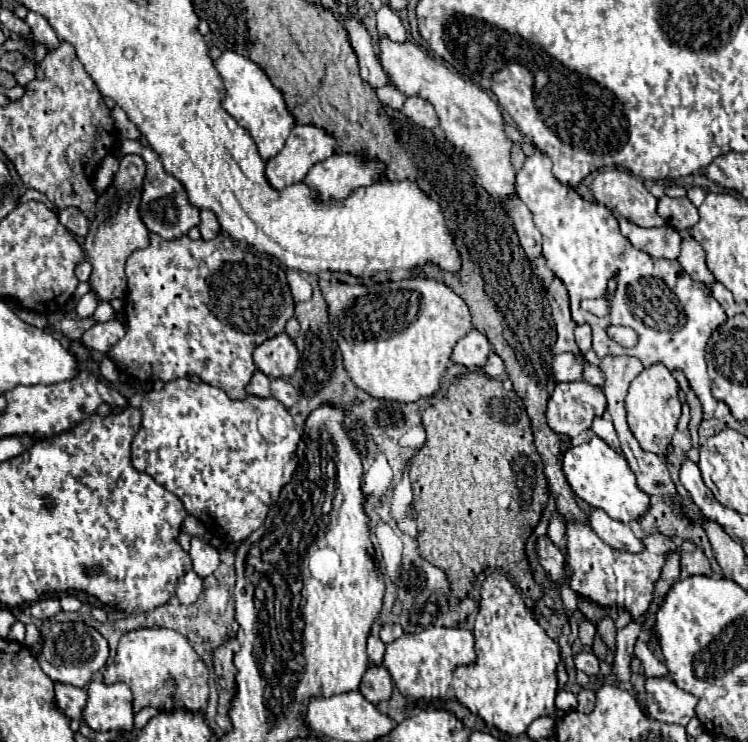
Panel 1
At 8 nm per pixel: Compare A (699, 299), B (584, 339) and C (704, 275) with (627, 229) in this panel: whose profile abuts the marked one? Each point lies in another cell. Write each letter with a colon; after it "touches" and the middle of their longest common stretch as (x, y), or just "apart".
A: touches (637, 247)
B: apart
C: touches (679, 249)

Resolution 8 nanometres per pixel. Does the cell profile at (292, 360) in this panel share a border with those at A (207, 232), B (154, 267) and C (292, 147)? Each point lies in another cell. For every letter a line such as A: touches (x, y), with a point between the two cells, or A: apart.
A: apart
B: touches (261, 343)
C: apart

